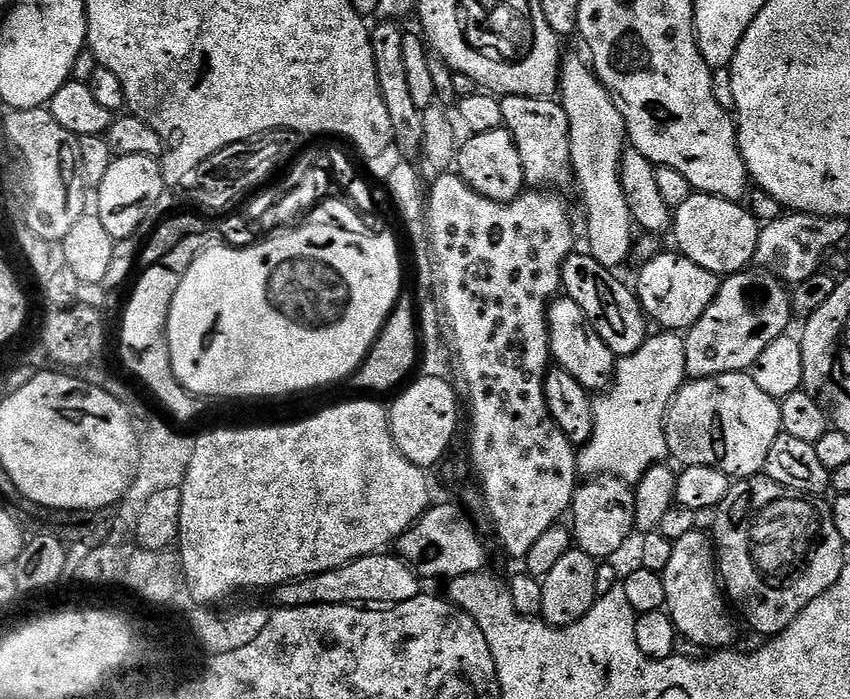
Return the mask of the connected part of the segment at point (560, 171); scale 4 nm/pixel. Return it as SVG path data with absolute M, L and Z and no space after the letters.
M505 96L500 100L504 127L514 138L522 154L525 185L536 190L560 190L573 183L570 162L570 126L566 110L552 98L538 96Z

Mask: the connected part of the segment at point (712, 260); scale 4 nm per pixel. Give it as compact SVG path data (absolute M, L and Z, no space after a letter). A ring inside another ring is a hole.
M693 194L674 212L675 247L698 266L717 274L743 272L753 263L760 229L756 217L743 203L717 196Z

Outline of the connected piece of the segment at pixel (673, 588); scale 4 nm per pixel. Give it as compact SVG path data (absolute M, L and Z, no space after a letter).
M697 530L674 542L670 566L666 566L662 573L666 611L683 639L685 636L690 643L707 650L728 650L735 645L732 643L736 640L736 624L732 621L733 613L718 579L718 557L713 541L709 533L704 532Z

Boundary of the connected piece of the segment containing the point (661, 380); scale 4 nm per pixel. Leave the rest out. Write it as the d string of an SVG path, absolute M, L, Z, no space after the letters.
M660 330L649 335L638 350L629 356L621 356L616 362L616 375L611 387L595 397L592 409L596 425L594 434L579 449L576 466L579 475L584 478L597 476L616 476L631 486L639 484L640 479L648 473L649 468L665 463L668 456L668 443L664 433L664 419L668 417L668 408L678 390L686 383L686 346L684 336L676 330Z

